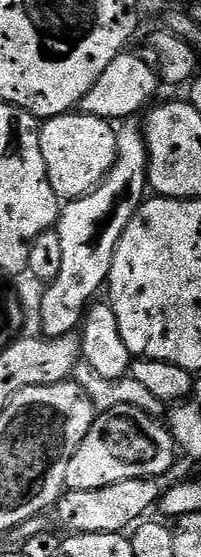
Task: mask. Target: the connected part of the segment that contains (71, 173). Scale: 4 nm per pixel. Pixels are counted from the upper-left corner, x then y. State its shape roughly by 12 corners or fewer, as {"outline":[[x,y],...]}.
{"outline":[[80,110],[41,125],[43,162],[65,202],[101,185],[117,157],[108,120]]}

